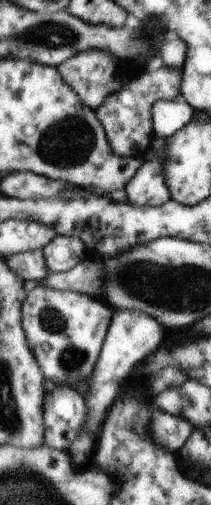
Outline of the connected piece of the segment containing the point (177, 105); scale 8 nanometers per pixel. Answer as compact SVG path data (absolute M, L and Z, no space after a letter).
M178 95L172 101L160 99L153 104L152 121L154 121L154 135L160 139L168 139L172 133L182 129L194 117L194 109Z

